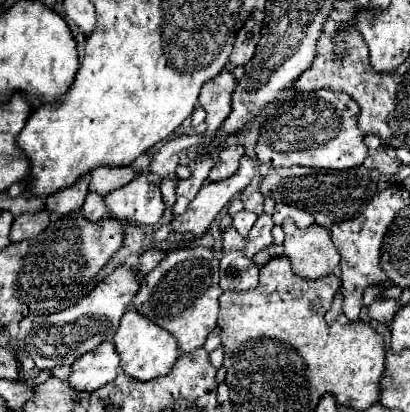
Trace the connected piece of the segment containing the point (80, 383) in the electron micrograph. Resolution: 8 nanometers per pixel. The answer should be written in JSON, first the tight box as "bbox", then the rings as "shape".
{"bbox":[68,342,120,392],"shape":[[[112,342],[100,344],[92,352],[86,352],[72,364],[72,376],[68,382],[80,392],[94,392],[96,388],[112,382],[120,370],[120,356]]]}

